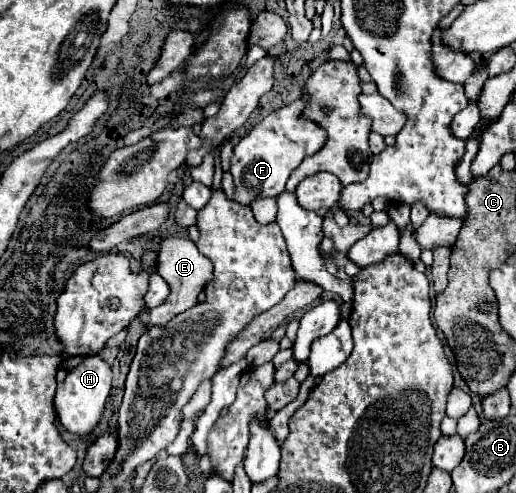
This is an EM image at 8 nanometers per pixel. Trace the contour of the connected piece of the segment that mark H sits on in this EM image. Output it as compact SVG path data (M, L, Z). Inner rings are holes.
M98 354L66 358L58 368L58 390L54 398L54 408L62 426L70 434L88 438L100 424L110 390L112 390L112 370Z

